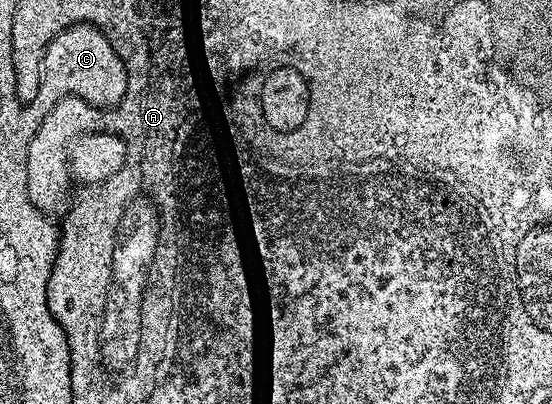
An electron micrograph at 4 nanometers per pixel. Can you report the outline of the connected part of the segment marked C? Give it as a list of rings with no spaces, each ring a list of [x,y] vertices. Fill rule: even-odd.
[[[77,23],[75,27],[64,29],[52,40],[42,53],[42,69],[38,90],[33,92],[33,102],[42,106],[43,112],[52,110],[62,99],[70,96],[82,98],[94,107],[103,109],[117,108],[118,102],[126,96],[126,66],[116,53],[113,42],[91,24]]]

